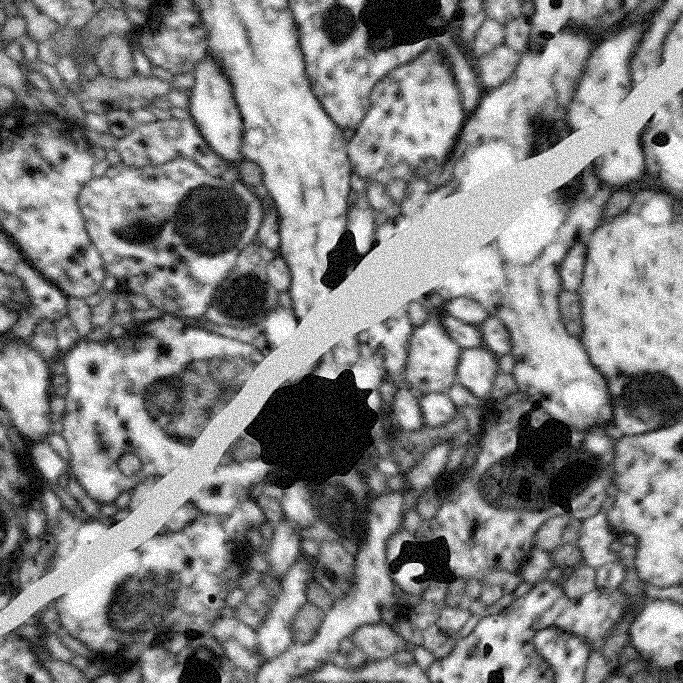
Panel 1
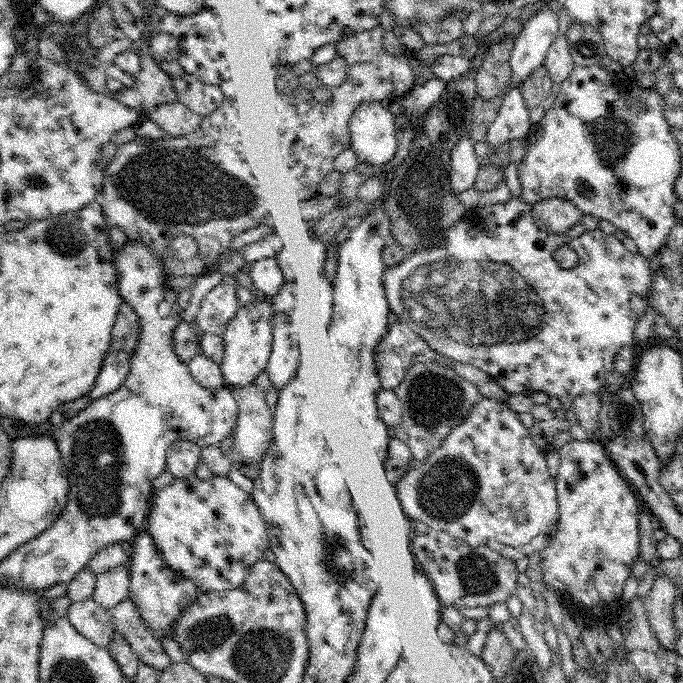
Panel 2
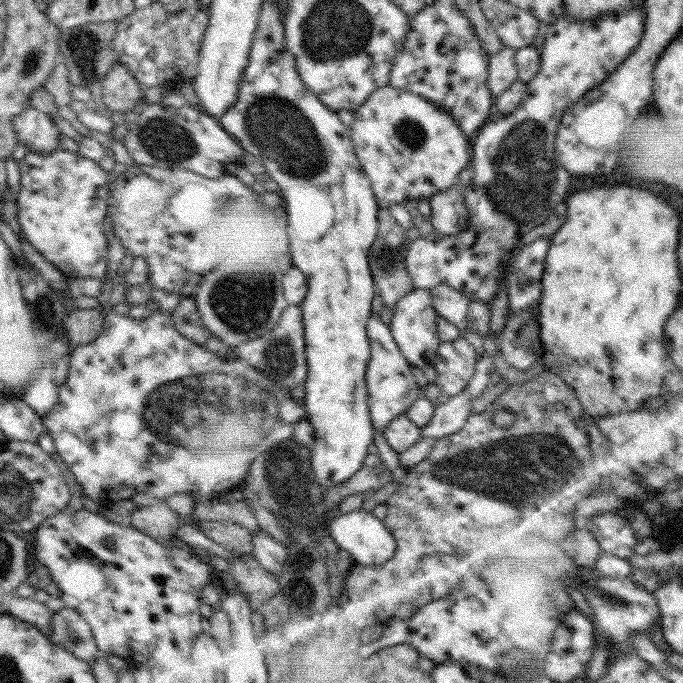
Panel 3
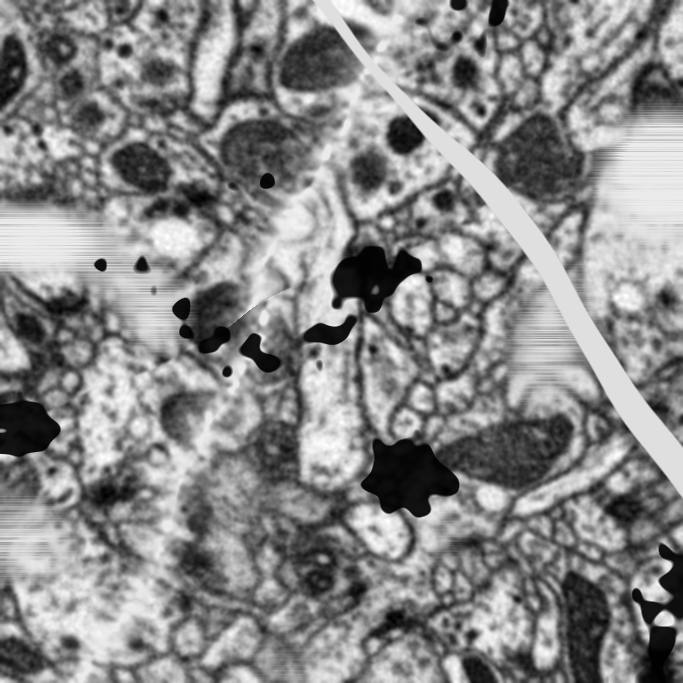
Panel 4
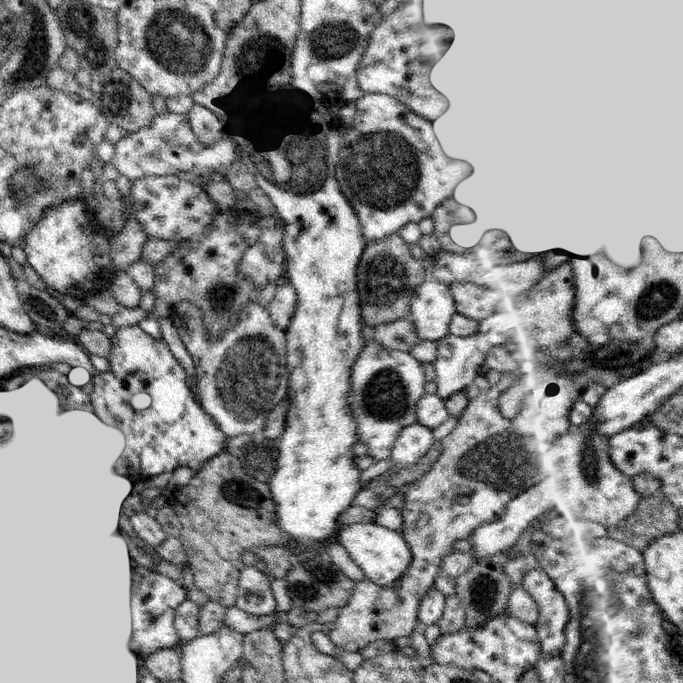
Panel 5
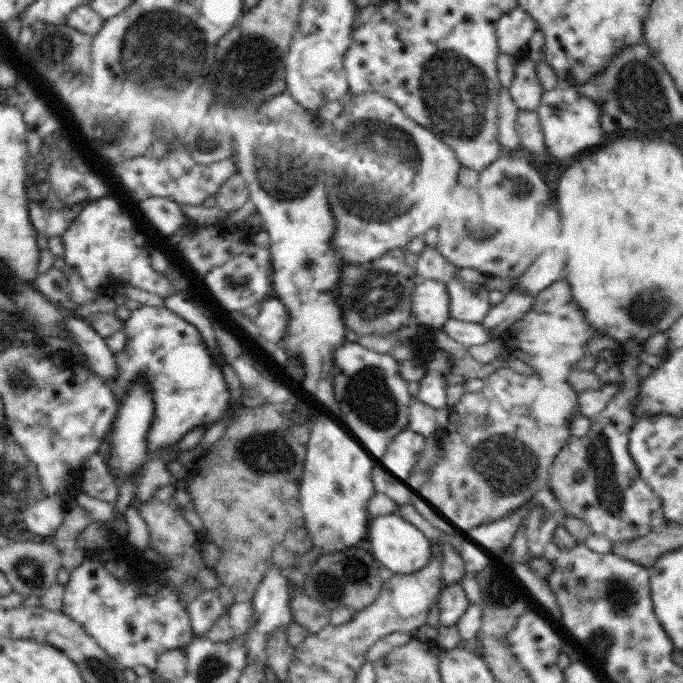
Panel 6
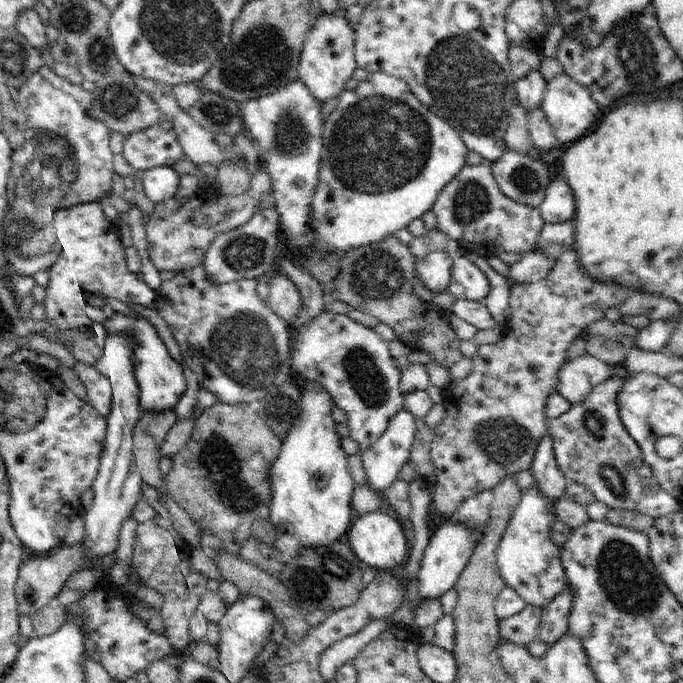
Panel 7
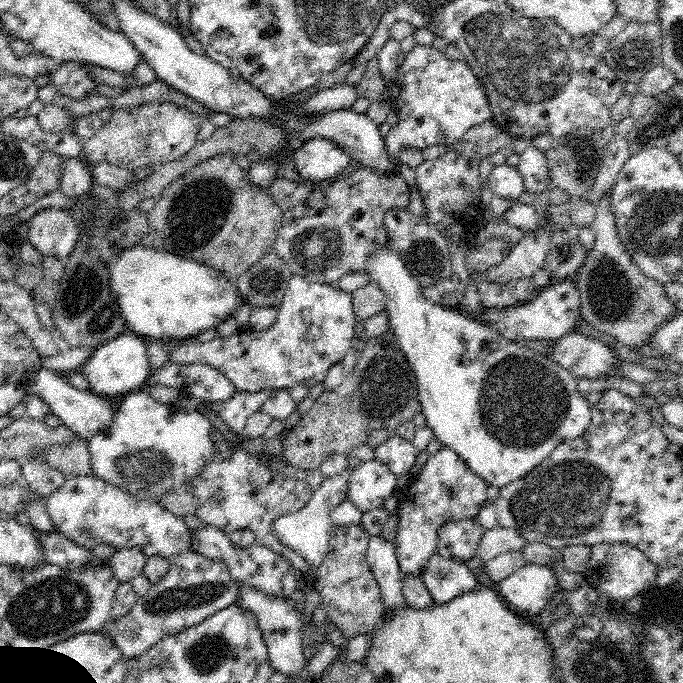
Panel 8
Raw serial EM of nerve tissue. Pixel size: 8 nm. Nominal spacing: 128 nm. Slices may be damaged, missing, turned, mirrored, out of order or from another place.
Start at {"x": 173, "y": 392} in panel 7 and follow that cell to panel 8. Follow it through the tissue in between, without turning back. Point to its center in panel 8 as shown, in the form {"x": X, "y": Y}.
{"x": 317, "y": 160}

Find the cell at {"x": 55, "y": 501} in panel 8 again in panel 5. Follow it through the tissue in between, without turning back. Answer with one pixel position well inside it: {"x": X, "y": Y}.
{"x": 553, "y": 611}

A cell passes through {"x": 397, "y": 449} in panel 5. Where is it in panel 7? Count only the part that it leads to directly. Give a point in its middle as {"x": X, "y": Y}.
{"x": 381, "y": 462}

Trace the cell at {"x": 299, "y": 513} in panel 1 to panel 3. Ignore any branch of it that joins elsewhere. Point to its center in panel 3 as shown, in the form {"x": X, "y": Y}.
{"x": 270, "y": 555}

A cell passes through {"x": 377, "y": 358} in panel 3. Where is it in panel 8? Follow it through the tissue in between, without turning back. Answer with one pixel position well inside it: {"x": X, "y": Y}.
{"x": 314, "y": 328}

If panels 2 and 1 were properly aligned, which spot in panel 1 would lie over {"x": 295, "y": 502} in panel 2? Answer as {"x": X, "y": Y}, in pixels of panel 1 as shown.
{"x": 318, "y": 188}

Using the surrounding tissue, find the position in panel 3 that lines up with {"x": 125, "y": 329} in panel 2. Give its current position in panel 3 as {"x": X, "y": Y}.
{"x": 533, "y": 319}

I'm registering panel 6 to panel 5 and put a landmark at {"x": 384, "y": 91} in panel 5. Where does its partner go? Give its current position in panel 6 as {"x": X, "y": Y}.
{"x": 376, "y": 89}

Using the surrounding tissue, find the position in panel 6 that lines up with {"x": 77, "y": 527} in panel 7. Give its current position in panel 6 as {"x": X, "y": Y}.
{"x": 85, "y": 508}

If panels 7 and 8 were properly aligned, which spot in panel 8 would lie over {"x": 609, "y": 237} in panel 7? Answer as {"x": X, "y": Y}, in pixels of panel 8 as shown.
{"x": 399, "y": 623}

